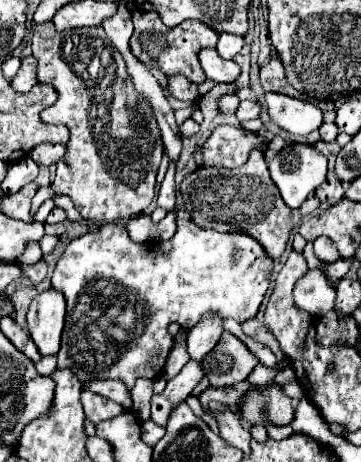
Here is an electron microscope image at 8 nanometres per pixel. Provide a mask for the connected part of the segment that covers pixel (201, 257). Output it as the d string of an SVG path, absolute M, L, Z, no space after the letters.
M179 218L177 220L177 232L171 240L165 242L165 250L161 248L161 242L155 242L151 240L151 244L143 242L143 244L137 244L133 242L129 236L127 236L127 228L123 224L103 224L97 232L89 232L89 234L83 234L75 240L71 240L71 244L67 246L67 250L63 252L63 256L59 258L57 266L55 266L55 272L53 272L53 288L63 292L65 300L67 300L67 316L65 316L65 330L63 330L63 340L61 340L61 350L57 354L57 368L71 368L77 378L81 382L89 382L89 380L107 380L107 378L117 378L121 380L127 388L133 388L135 380L137 378L155 378L163 372L163 366L167 362L167 356L169 356L169 350L173 346L173 338L169 338L169 324L171 322L177 322L181 324L183 328L191 328L199 322L199 318L207 312L219 312L223 318L235 318L237 322L245 322L249 318L255 318L257 312L259 312L259 306L265 298L265 292L269 288L269 278L271 278L271 272L273 272L273 260L267 256L265 248L255 242L251 236L247 234L241 234L241 232L233 232L233 234L221 234L221 232L215 232L215 230L205 230L205 228L199 228L193 220L185 220L185 218Z

